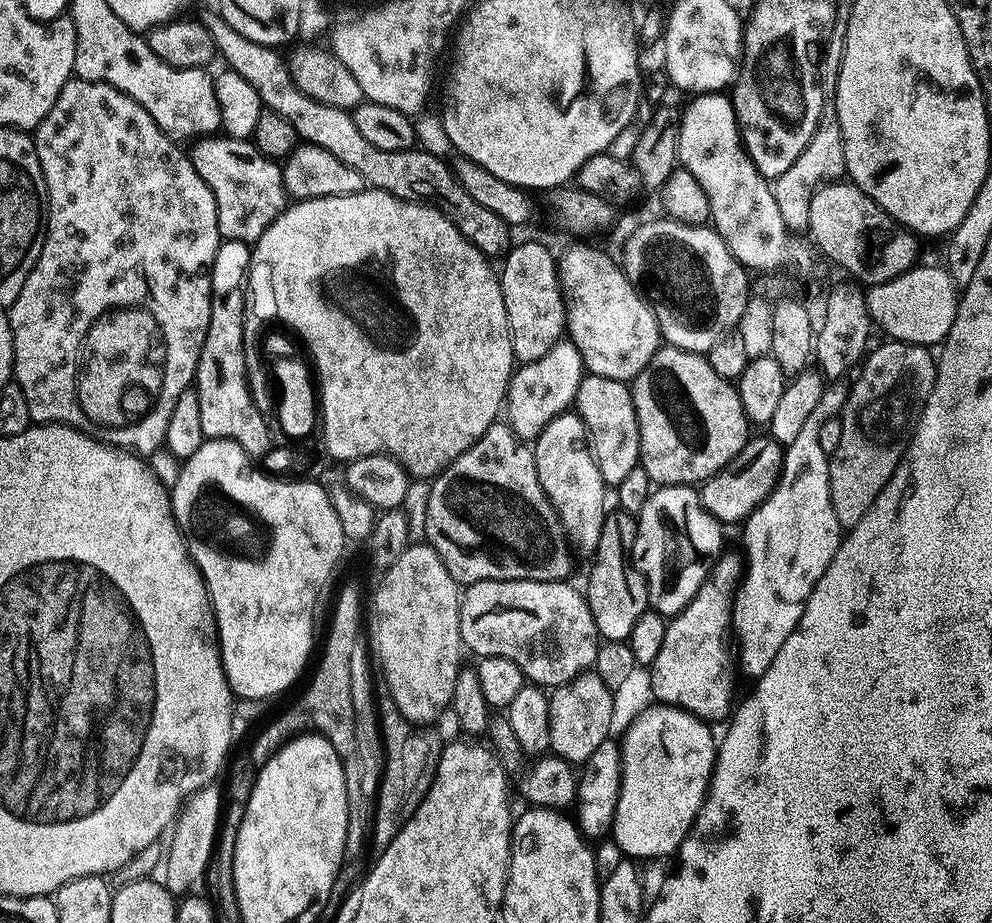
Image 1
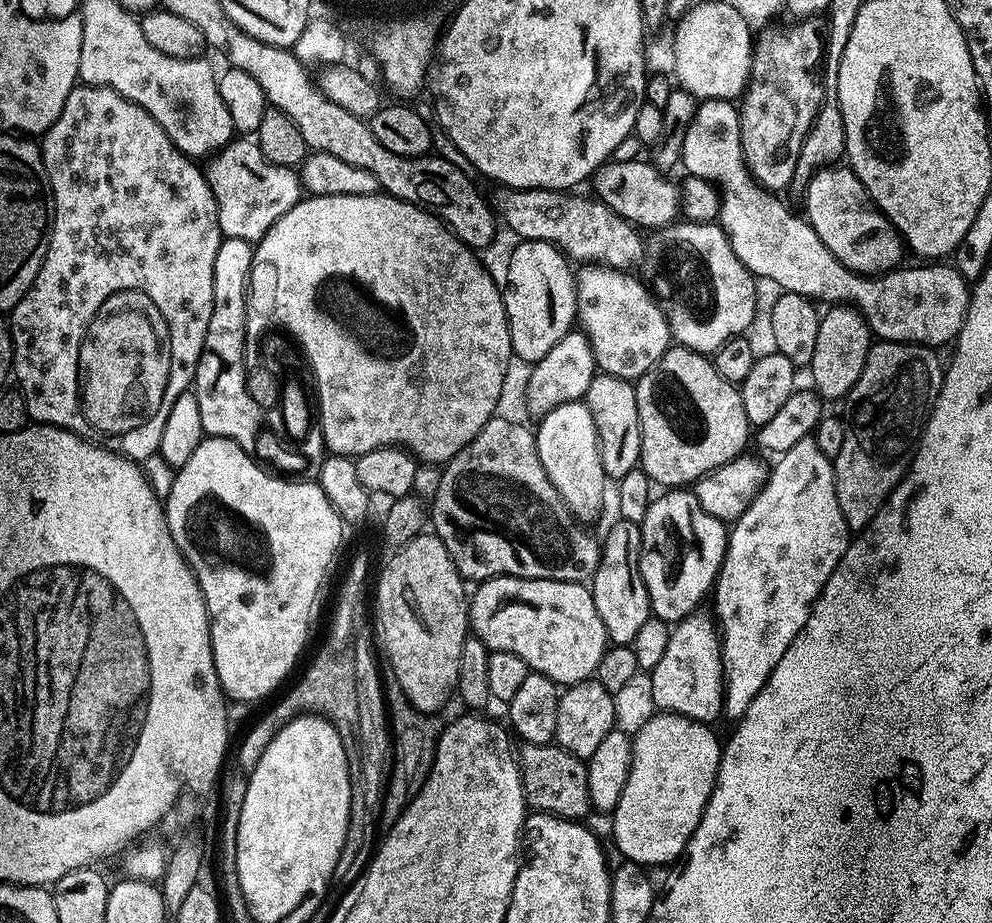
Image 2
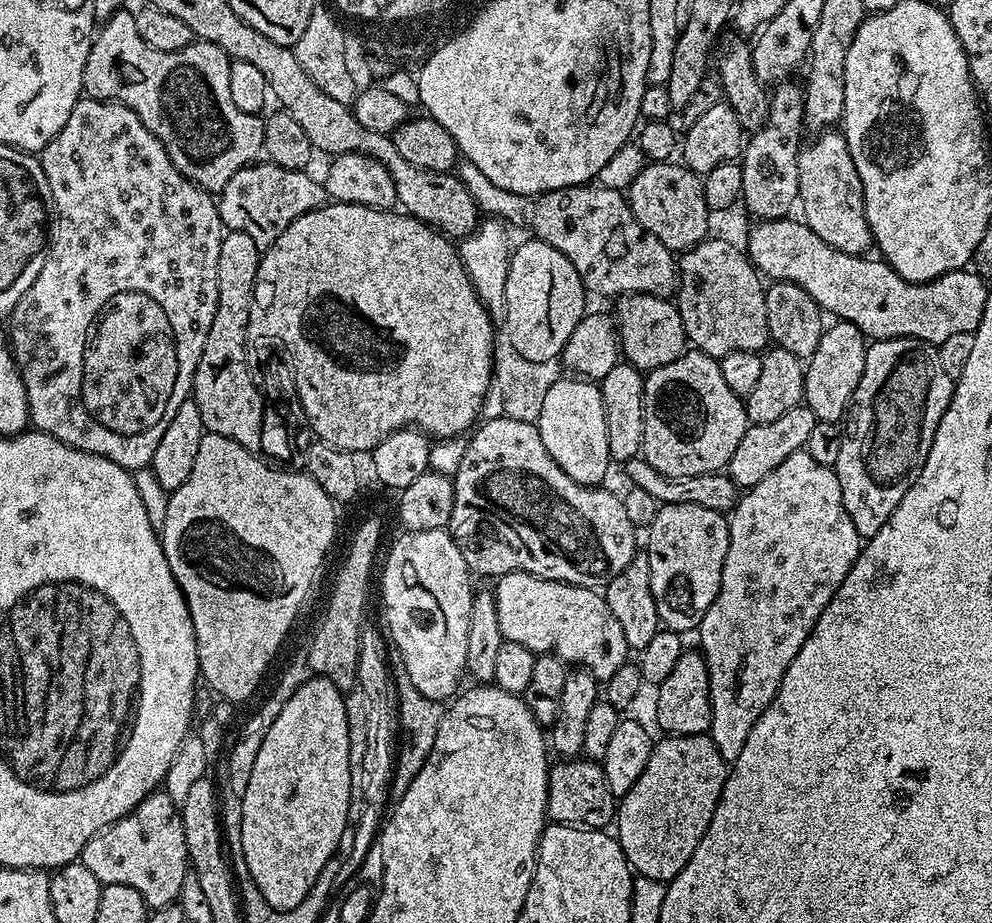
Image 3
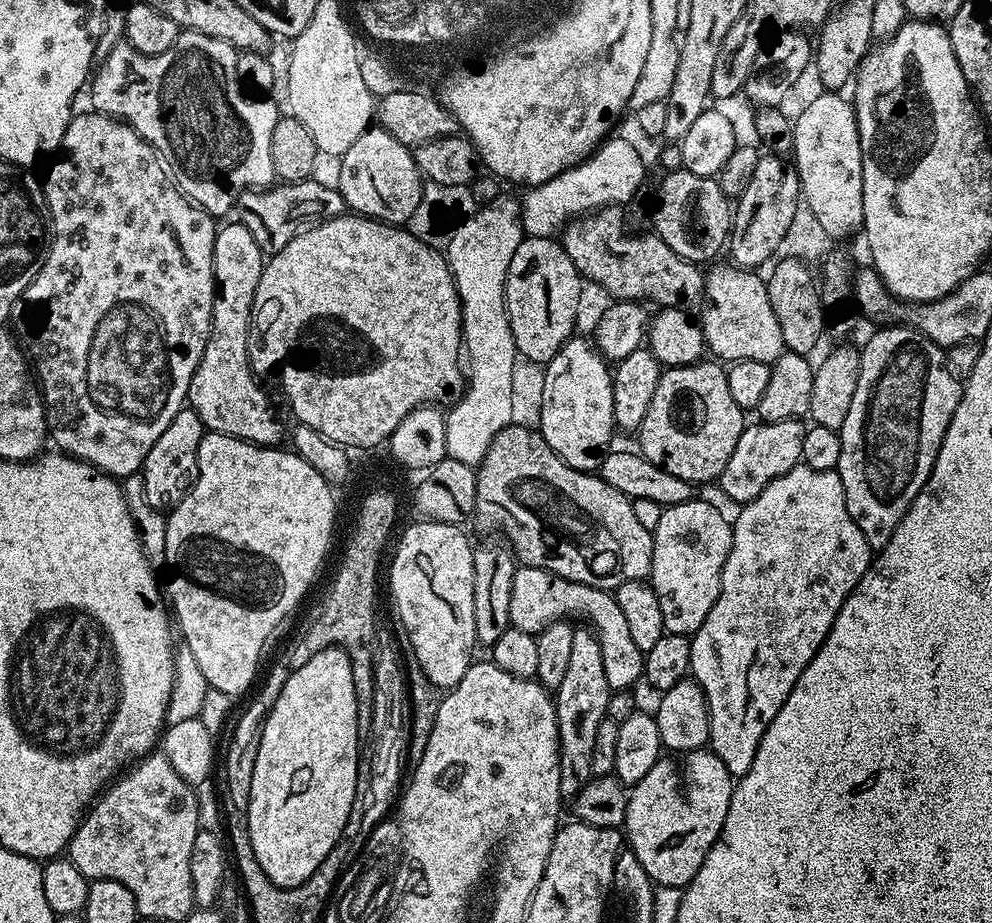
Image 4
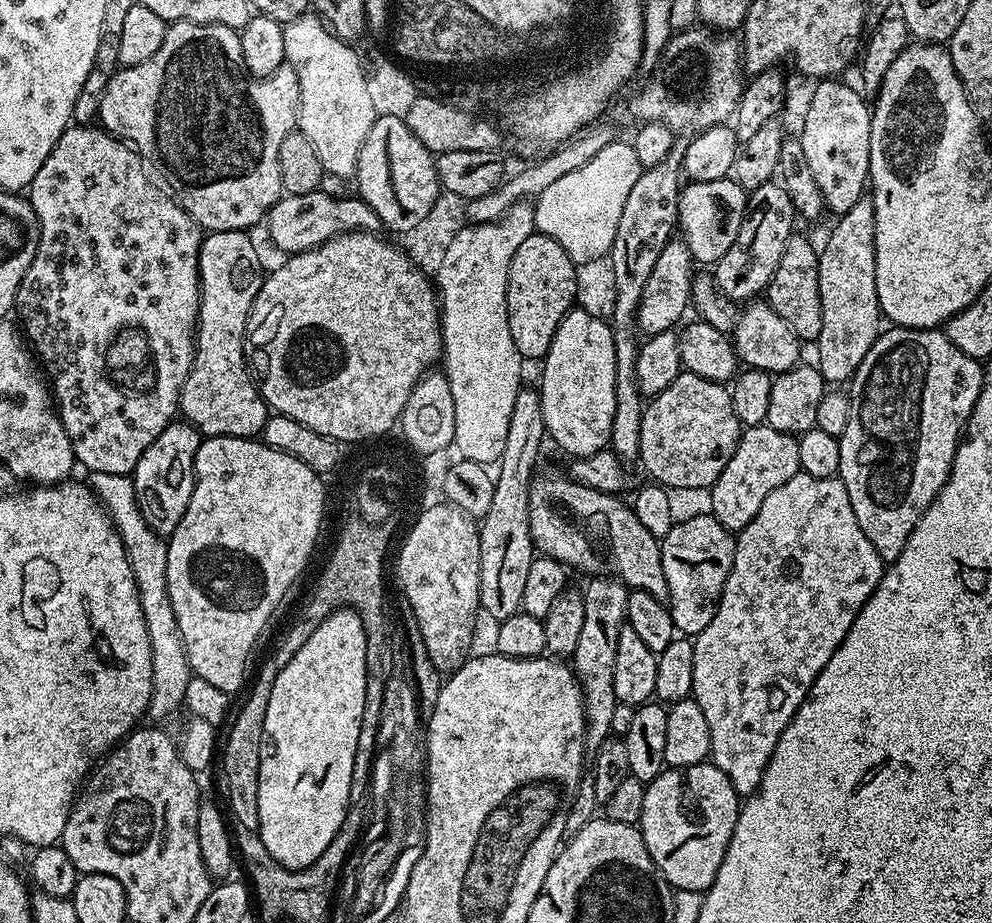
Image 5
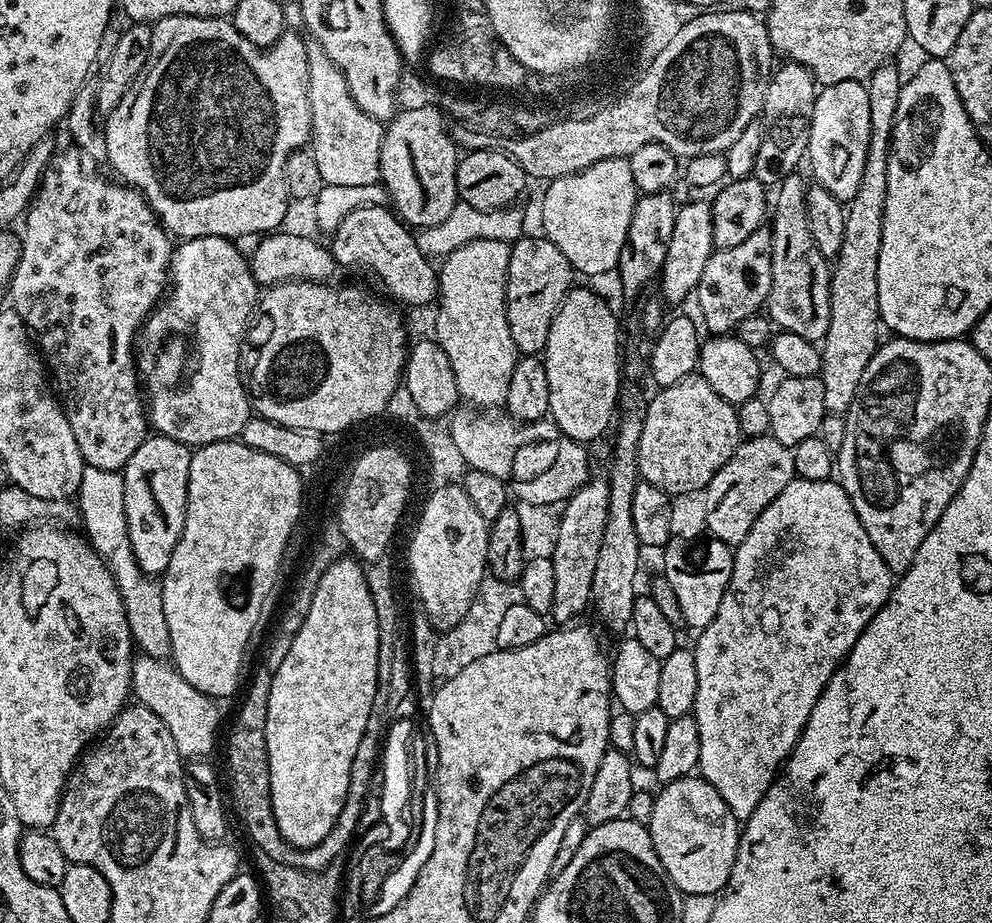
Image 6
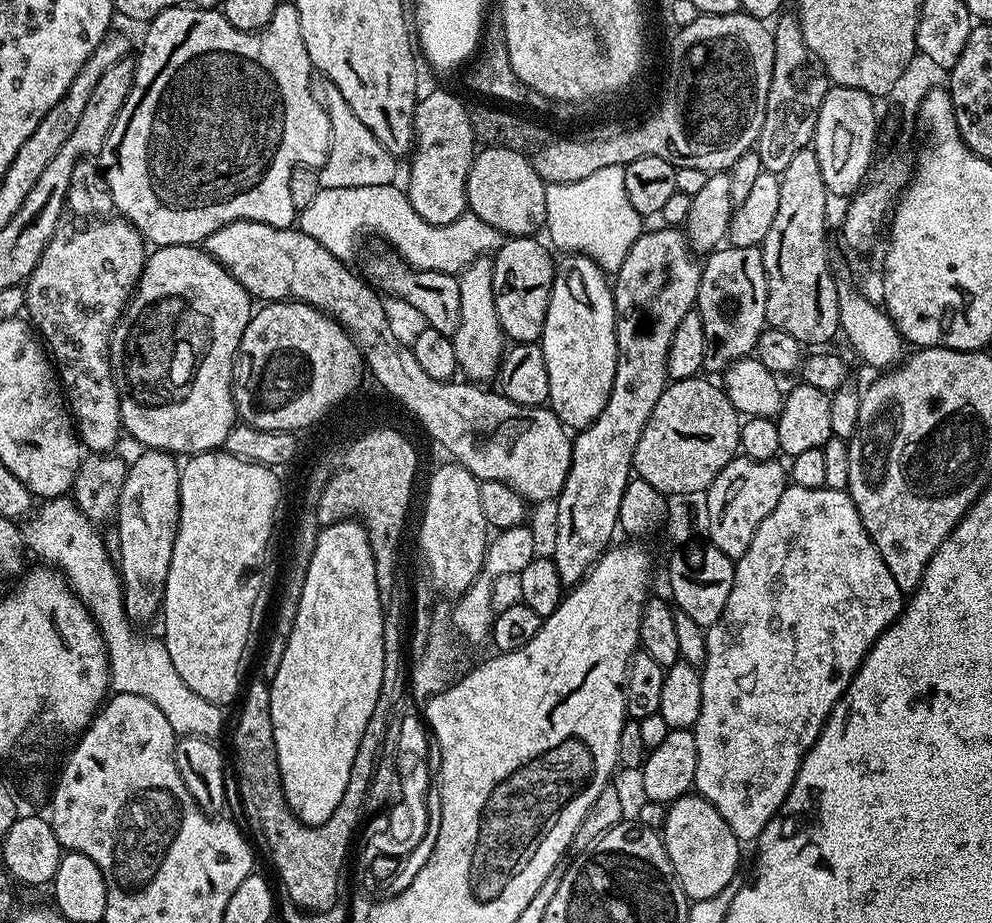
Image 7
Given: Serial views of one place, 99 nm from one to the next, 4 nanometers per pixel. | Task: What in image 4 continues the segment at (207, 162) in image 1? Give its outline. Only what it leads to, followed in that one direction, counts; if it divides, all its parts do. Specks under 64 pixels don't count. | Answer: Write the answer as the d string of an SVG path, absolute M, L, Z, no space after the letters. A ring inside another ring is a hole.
M309 178L276 182L266 188L243 192L238 201L239 223L244 224L250 234L254 234L254 242L258 242L266 254L282 250L297 232L309 225L345 215L346 205L339 188L328 184L319 184L316 178Z

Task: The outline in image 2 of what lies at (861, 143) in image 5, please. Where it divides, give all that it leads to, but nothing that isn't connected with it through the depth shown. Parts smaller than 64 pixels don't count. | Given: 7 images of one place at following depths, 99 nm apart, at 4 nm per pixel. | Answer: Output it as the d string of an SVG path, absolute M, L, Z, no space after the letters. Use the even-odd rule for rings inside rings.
M851 167L824 168L812 176L804 196L806 219L826 250L852 272L875 277L901 267L906 245L888 217L873 204Z

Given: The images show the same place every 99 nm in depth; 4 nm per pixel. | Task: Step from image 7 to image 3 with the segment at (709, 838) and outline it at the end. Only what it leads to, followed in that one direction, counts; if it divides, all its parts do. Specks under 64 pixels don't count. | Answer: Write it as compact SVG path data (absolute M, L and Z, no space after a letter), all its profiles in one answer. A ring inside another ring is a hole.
M665 735L657 739L646 768L636 780L636 784L619 801L614 821L614 835L620 842L620 849L629 865L639 875L671 882L680 871L688 867L696 847L704 843L706 830L712 826L712 815L720 805L720 795L726 786L726 762L714 746L711 735L674 736Z

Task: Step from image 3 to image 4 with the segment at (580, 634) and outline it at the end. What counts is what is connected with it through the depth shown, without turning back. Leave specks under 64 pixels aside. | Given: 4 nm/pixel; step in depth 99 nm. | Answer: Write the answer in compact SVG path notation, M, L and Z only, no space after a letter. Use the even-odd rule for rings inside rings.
M517 567L514 586L510 586L511 627L538 634L555 620L568 620L572 616L577 616L580 622L587 622L600 643L606 679L612 692L623 692L631 689L631 684L641 683L644 675L644 653L638 650L626 618L611 591L570 582L550 570Z

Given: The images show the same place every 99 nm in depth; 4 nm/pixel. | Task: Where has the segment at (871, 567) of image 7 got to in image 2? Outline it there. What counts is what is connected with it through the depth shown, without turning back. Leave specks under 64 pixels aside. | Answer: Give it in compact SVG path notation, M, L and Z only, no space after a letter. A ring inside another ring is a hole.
M809 438L790 446L790 450L783 452L777 460L780 461L776 465L774 463L771 465L764 488L754 498L754 502L750 502L748 509L731 525L728 532L728 548L724 552L724 561L714 585L717 616L715 616L715 619L718 621L718 635L721 639L720 656L724 659L724 694L729 709L743 710L751 708L753 698L760 693L762 686L767 684L771 676L774 675L778 662L784 659L786 650L792 645L794 638L800 635L800 631L803 628L808 626L808 615L814 611L816 599L822 595L826 582L831 580L832 575L839 569L840 560L848 554L850 547L850 540L848 541L850 529L847 522L844 521L842 510L838 506L836 475L832 469L833 461L828 460L826 454L822 454L822 450L818 450L815 439Z

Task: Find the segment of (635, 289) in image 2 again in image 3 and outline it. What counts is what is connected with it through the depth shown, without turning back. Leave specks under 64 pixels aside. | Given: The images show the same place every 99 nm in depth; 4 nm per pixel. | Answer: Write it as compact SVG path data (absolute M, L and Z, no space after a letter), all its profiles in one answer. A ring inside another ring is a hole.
M646 292L626 296L617 303L620 305L614 311L623 359L641 370L666 366L666 362L674 362L686 351L684 323L680 312L671 299L664 299L668 298Z

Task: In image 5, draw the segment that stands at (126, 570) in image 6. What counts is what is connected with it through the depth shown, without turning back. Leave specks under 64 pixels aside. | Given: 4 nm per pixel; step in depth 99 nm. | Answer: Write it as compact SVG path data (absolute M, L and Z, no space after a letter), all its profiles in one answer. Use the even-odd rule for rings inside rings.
M93 472L89 475L88 484L118 530L131 569L134 570L143 618L147 622L147 634L151 640L152 690L147 715L150 720L153 719L151 720L153 723L160 724L178 708L181 709L188 682L192 677L184 639L181 631L178 630L173 603L169 598L167 543L156 532L150 530L145 519L142 518L131 475Z

